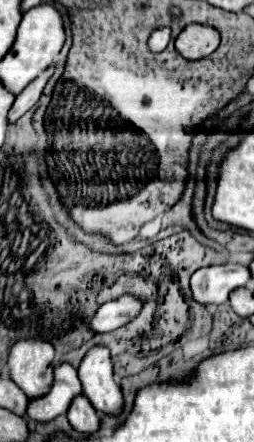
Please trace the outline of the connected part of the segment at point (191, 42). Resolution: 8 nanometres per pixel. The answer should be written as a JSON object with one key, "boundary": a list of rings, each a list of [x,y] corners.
{"boundary":[[[188,25],[176,39],[176,49],[182,53],[186,59],[196,61],[208,57],[212,51],[218,49],[218,31],[206,25]]]}

